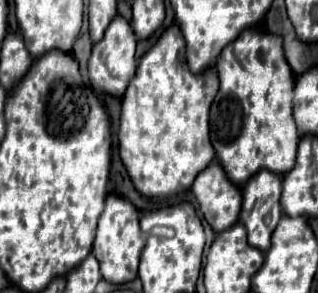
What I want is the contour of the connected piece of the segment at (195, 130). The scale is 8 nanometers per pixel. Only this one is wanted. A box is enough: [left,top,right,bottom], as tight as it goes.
[120,23,218,197]

